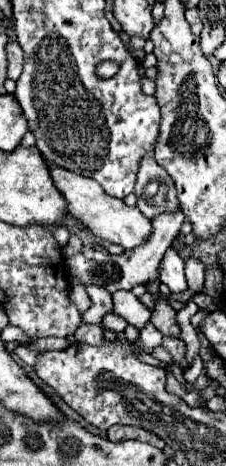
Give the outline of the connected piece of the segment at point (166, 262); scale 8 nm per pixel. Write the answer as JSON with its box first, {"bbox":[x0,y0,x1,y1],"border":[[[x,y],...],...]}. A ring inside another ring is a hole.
{"bbox":[159,248,189,294],"border":[[[173,248],[167,250],[167,254],[163,256],[159,272],[161,272],[159,280],[169,286],[171,294],[181,294],[189,288],[187,278],[185,278],[185,262],[181,260],[181,256]]]}

